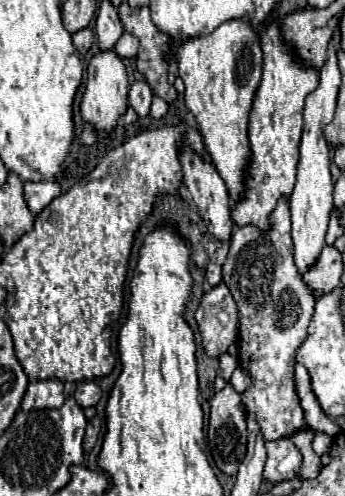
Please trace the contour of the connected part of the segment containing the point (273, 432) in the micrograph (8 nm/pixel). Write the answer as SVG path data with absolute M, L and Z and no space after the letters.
M286 198L274 208L270 222L272 228L268 232L260 232L254 226L232 232L230 252L222 266L222 280L238 304L238 362L252 376L252 386L242 394L242 402L256 414L264 438L278 440L306 428L304 412L294 390L294 352L302 338L306 338L306 328L314 312L314 296L306 290L294 262Z

